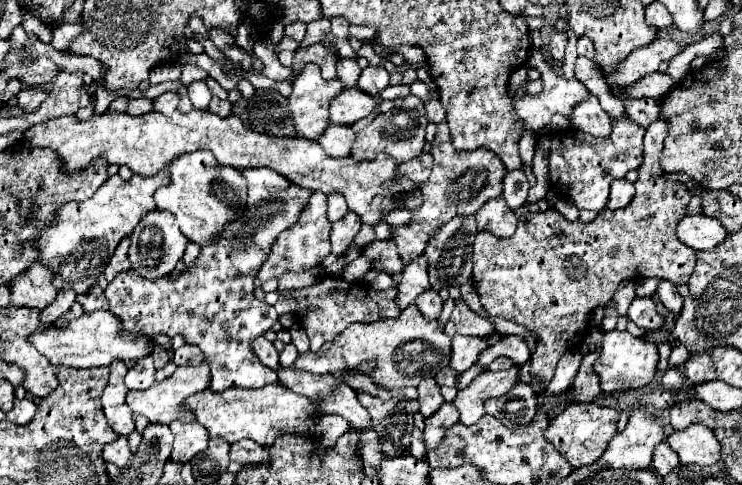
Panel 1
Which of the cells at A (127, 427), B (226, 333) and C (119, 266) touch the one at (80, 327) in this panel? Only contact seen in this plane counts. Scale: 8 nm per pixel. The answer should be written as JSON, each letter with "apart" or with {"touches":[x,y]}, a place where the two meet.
{"A":{"touches":[116,359]},"B":{"touches":[123,332]},"C":"apart"}

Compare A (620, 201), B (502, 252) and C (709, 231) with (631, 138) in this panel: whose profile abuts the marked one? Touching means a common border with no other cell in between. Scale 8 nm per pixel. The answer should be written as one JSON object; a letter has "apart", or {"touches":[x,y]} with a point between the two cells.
{"A":{"touches":[609,188]},"B":{"touches":[643,149]},"C":"apart"}

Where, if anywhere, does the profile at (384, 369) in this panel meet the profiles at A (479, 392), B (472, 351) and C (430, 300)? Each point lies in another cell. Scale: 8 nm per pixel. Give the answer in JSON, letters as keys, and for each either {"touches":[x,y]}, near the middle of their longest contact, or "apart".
{"A":"apart","B":{"touches":[451,351]},"C":{"touches":[422,313]}}

